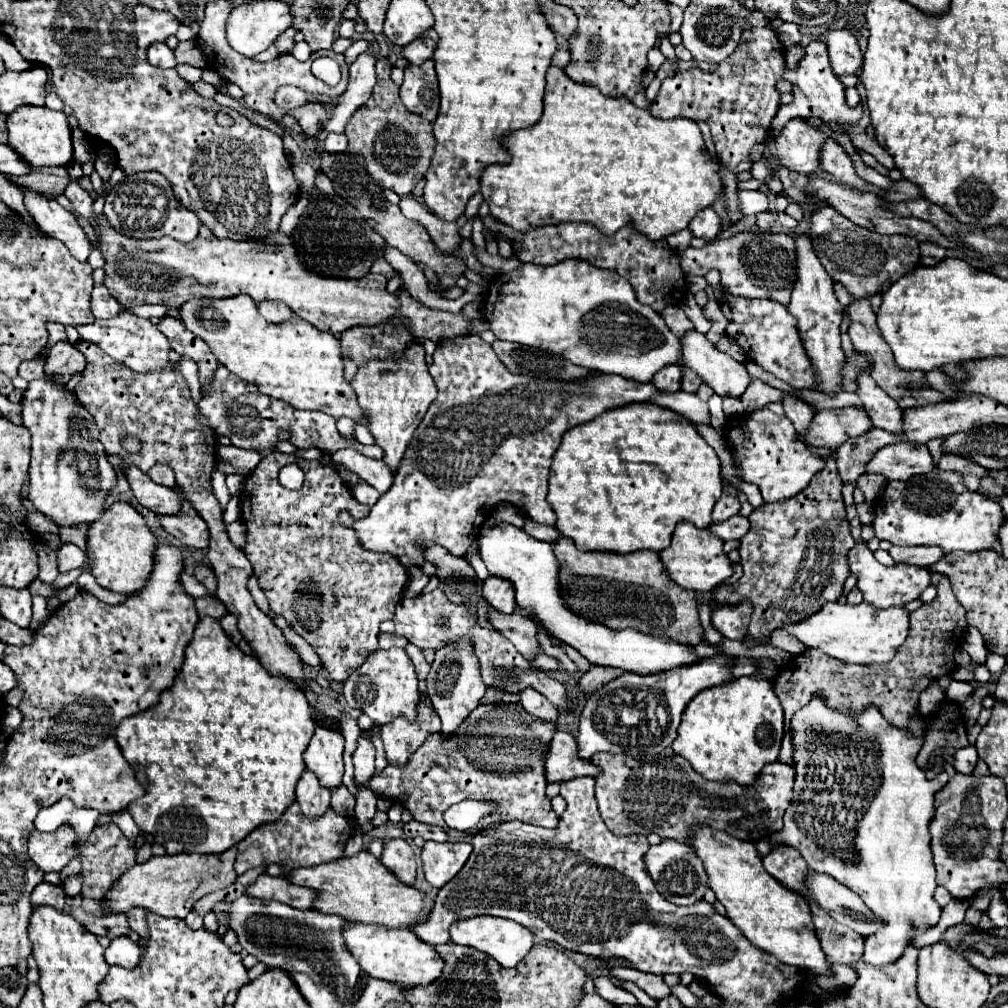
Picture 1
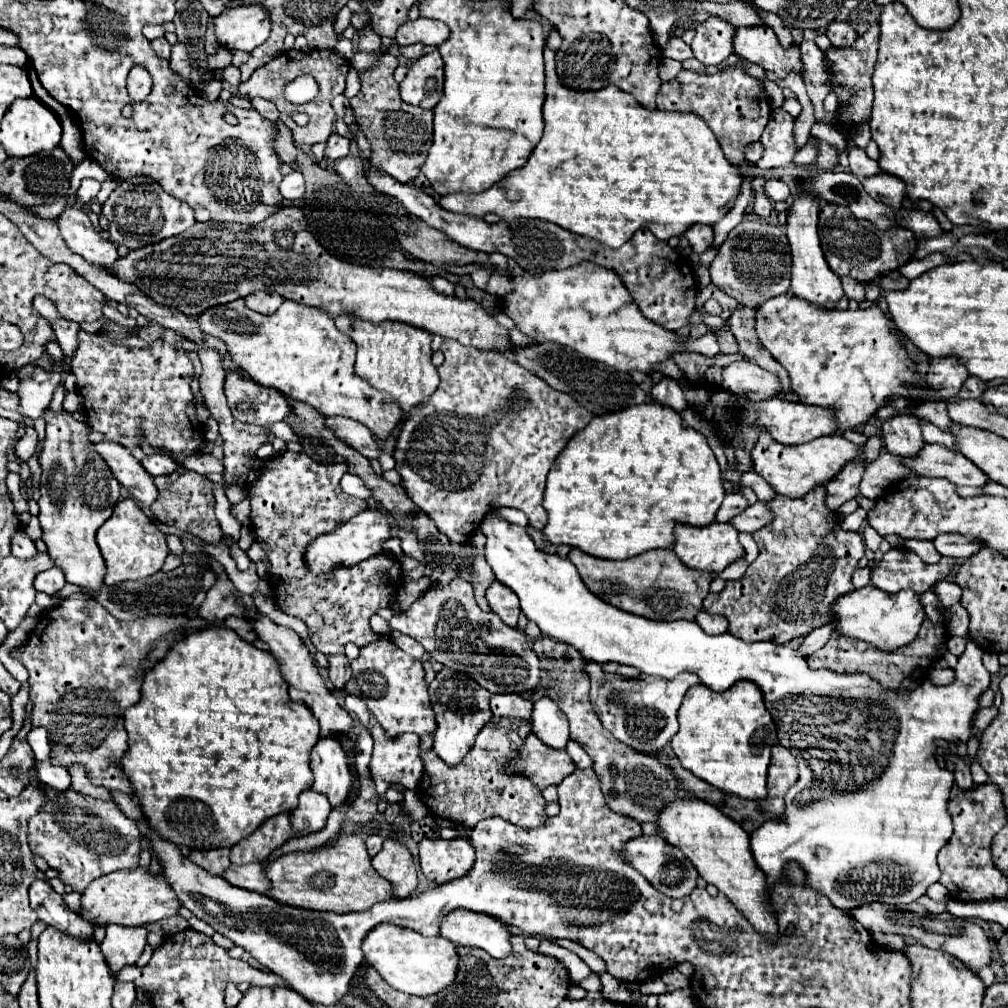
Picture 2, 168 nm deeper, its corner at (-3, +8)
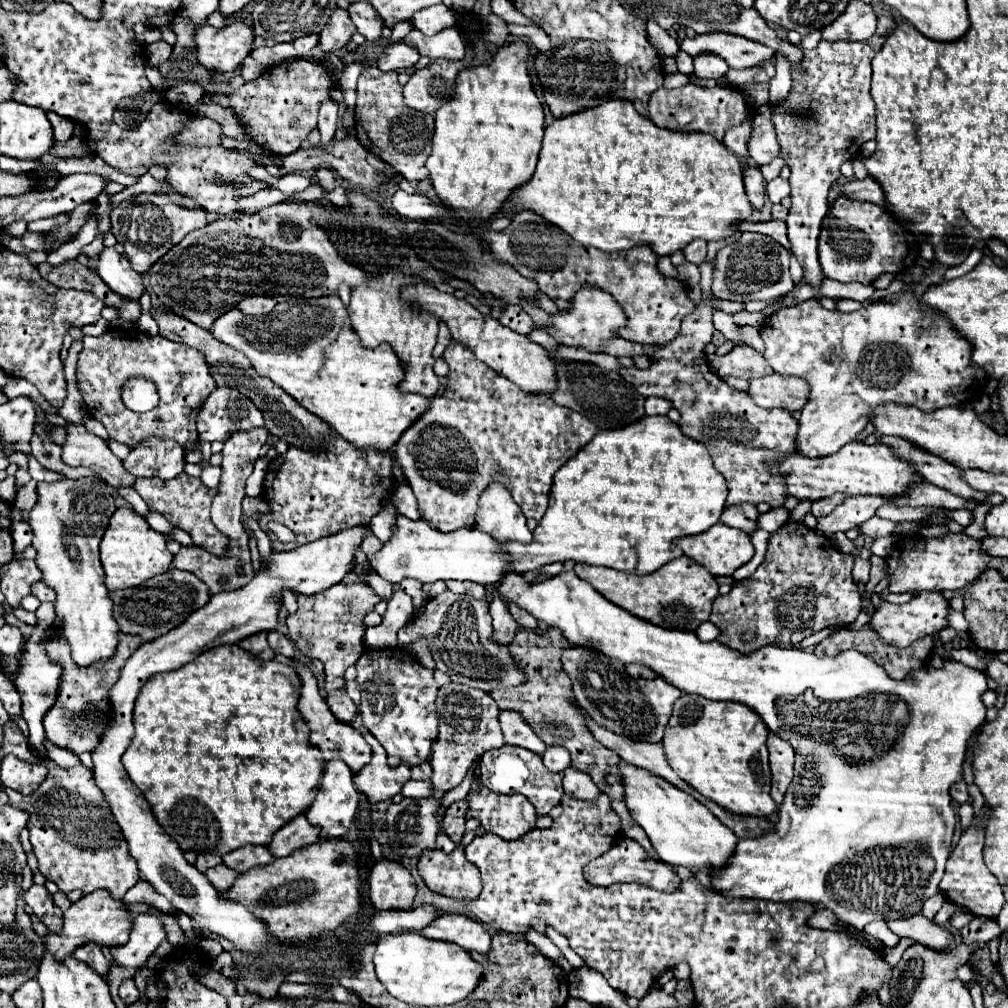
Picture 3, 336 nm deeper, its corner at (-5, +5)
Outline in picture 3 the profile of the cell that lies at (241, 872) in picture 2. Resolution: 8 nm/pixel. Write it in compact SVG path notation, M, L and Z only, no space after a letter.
M216 865L216 867L212 867L212 869L206 871L206 877L208 877L208 879L212 881L212 885L216 885L216 889L220 889L220 891L230 891L232 885L234 885L234 881L238 879L238 875L240 875L240 873L232 871L232 869L226 867L226 865Z

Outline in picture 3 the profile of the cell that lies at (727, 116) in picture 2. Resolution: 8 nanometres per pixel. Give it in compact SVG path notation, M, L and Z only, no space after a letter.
M686 83L678 89L658 89L650 97L650 119L666 129L674 131L700 131L710 133L718 141L724 139L724 133L736 125L742 125L748 119L754 119L754 111L744 99L742 91L728 85L718 85L714 89L706 89L694 83Z

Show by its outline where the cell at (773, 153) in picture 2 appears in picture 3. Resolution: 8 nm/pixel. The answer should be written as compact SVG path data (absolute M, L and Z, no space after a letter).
M764 103L756 113L756 121L752 125L752 135L748 141L750 159L756 165L766 165L772 159L780 157L780 143L776 139L776 129L772 123L772 107Z

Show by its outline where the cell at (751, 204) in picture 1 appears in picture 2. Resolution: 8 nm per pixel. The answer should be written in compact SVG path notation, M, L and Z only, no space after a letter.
M772 178L766 182L766 196L770 196L774 202L778 200L786 200L790 196L790 188L786 182L778 180L778 178Z

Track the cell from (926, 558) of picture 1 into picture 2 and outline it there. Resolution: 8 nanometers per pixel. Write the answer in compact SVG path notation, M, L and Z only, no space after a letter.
M942 534L934 540L934 546L942 556L952 558L970 558L974 552L984 548L978 538L966 538L962 534Z

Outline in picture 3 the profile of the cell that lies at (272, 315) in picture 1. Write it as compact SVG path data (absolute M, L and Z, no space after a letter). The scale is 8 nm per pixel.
M248 297L244 301L240 301L236 307L242 309L242 313L246 315L266 315L274 309L276 301L270 297Z

